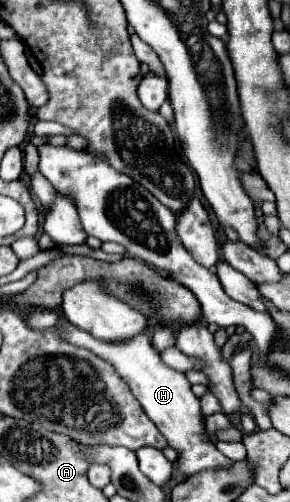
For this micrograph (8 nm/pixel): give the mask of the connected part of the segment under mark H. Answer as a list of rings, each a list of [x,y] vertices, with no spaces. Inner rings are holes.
[[[33,309],[31,315],[27,317],[27,325],[35,331],[61,327],[61,331],[65,333],[65,339],[69,339],[69,343],[75,343],[79,347],[93,351],[95,355],[101,355],[103,359],[109,359],[109,363],[113,363],[115,371],[127,381],[127,385],[131,387],[137,401],[143,405],[147,417],[163,433],[163,437],[167,439],[167,445],[177,451],[179,473],[183,473],[185,477],[191,477],[191,475],[197,475],[197,473],[209,471],[209,469],[233,467],[233,461],[227,459],[215,447],[215,443],[209,439],[205,425],[203,425],[201,405],[199,405],[199,399],[191,391],[191,383],[185,379],[183,373],[161,363],[161,357],[149,343],[147,335],[139,335],[137,339],[131,339],[131,343],[101,343],[99,339],[93,339],[87,331],[81,331],[81,329],[73,327],[71,323],[65,323],[63,315],[59,315],[55,311],[47,311],[47,309]]]

